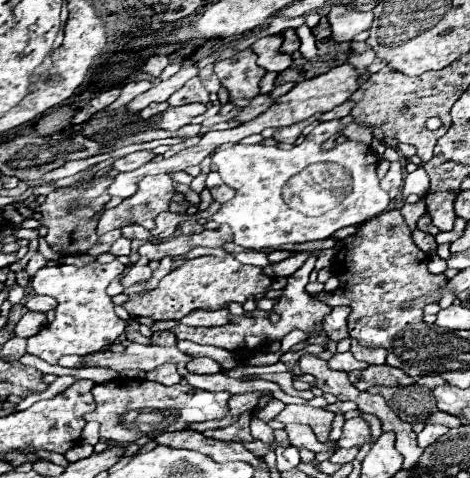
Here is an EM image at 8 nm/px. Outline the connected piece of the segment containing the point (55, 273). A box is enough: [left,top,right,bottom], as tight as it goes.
[27,261,127,365]

